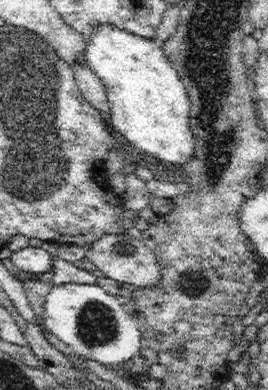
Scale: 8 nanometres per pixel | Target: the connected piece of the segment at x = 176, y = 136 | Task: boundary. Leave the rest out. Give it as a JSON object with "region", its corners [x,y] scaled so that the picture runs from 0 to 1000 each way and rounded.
{"region":[[[384,64],[343,82],[317,154],[388,213],[422,328],[616,431],[694,423],[731,379],[709,323],[709,264],[694,223],[612,138],[604,110]]]}

